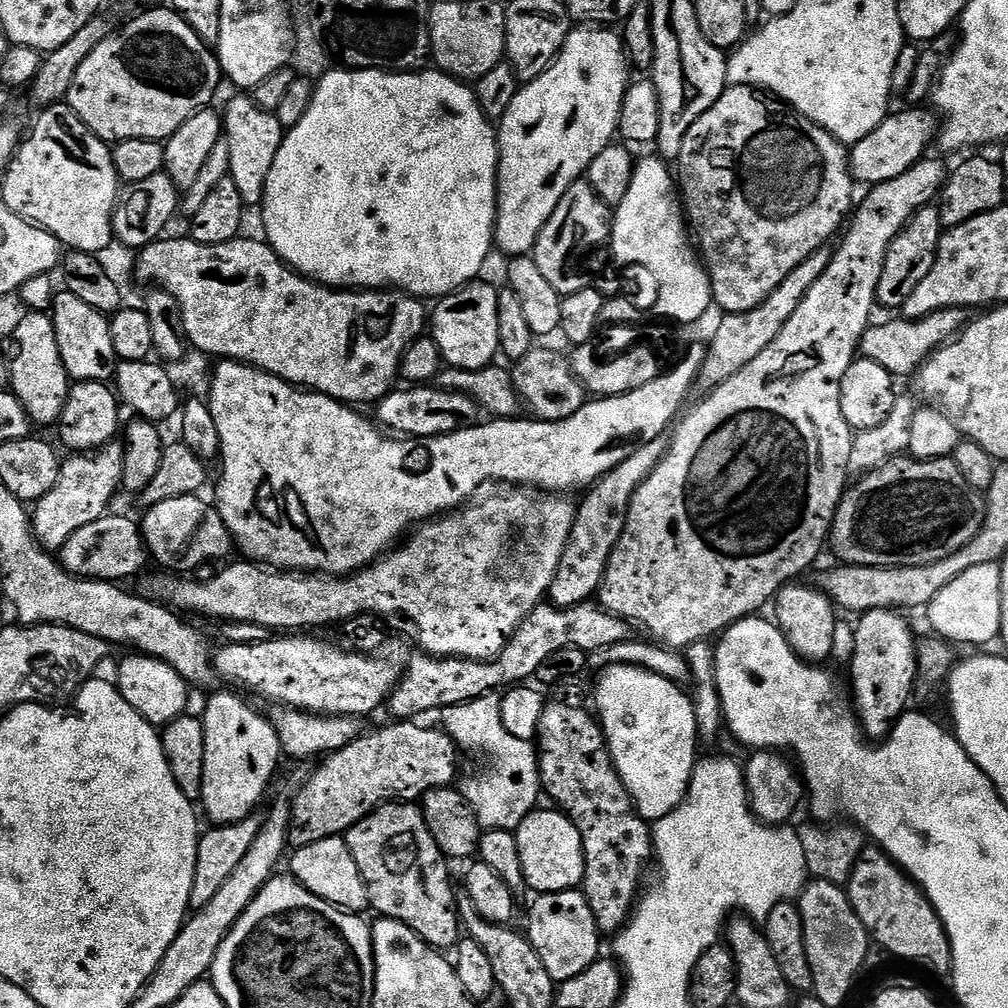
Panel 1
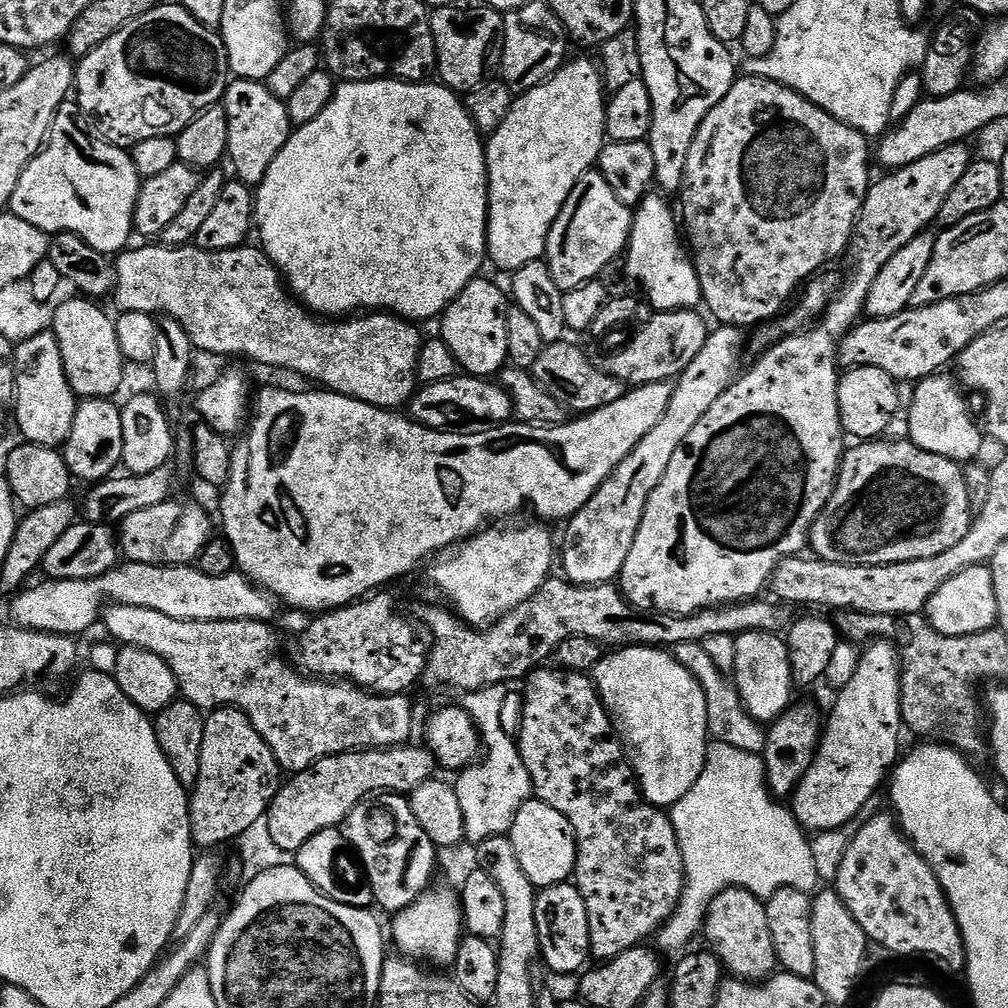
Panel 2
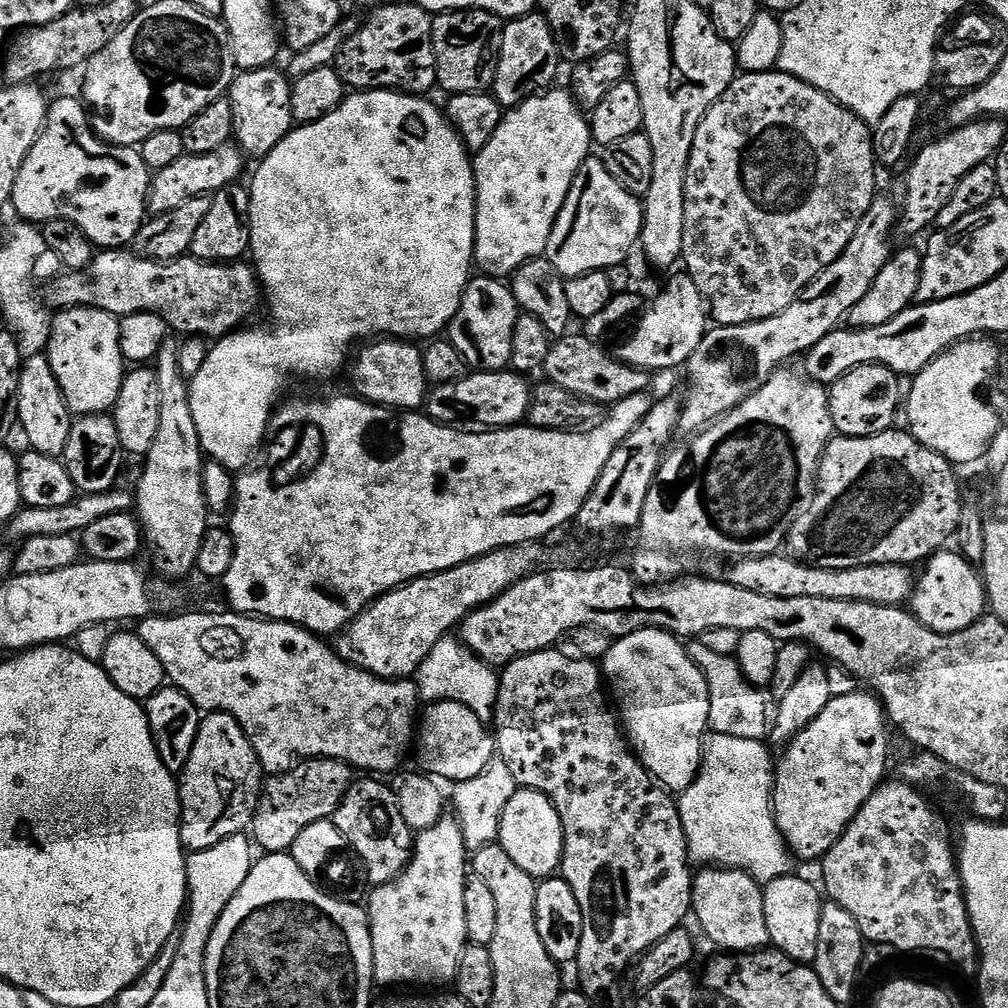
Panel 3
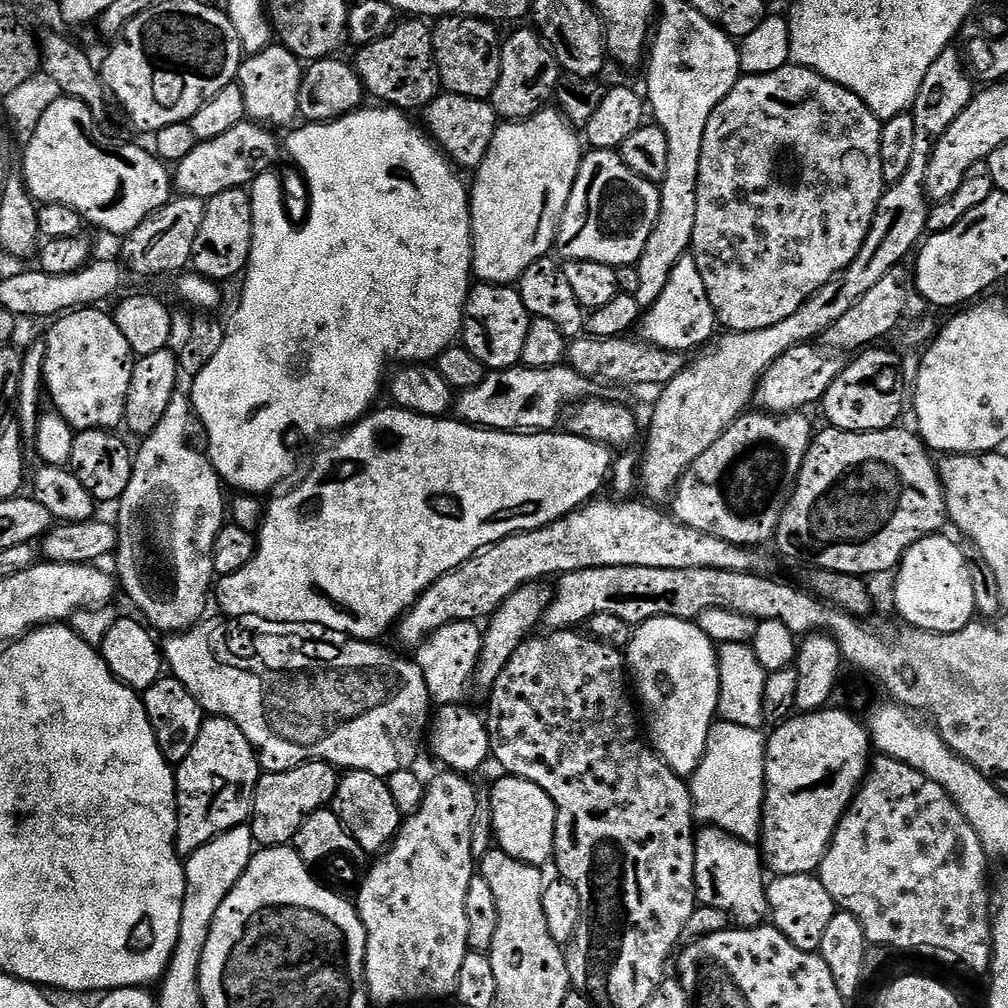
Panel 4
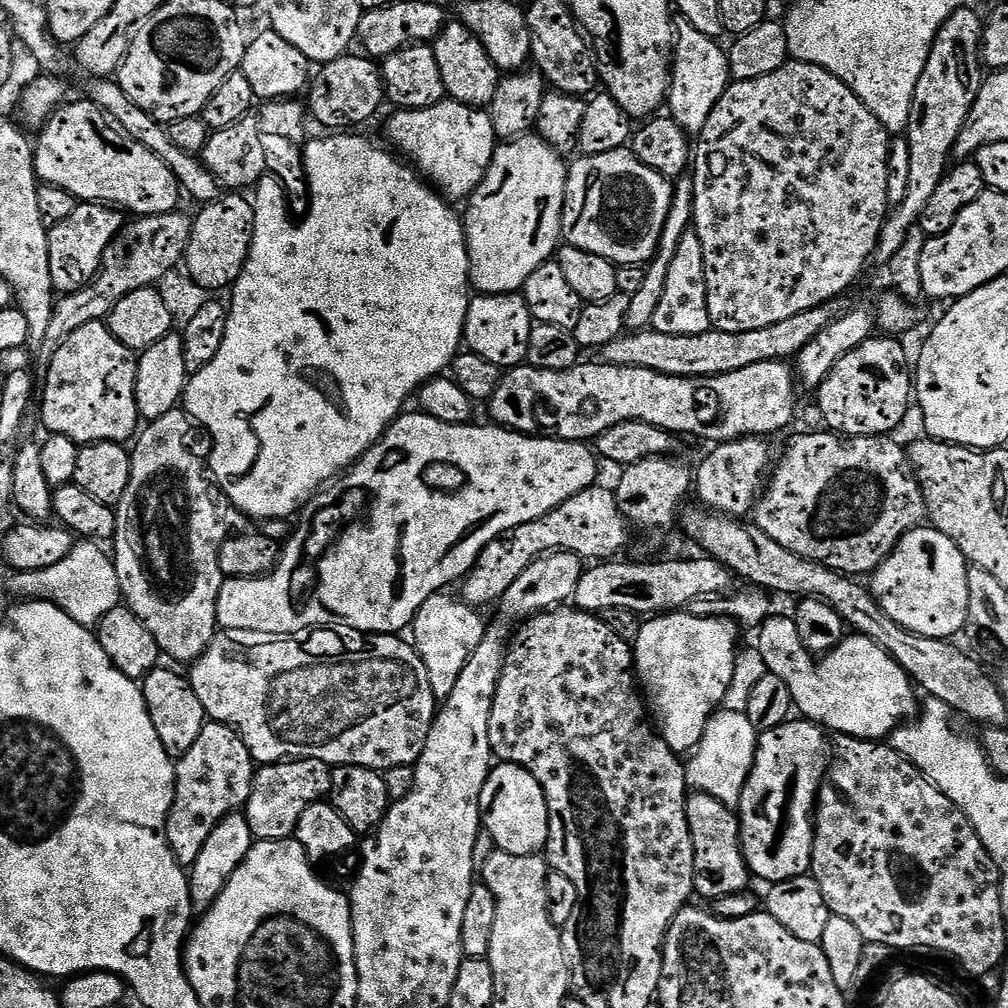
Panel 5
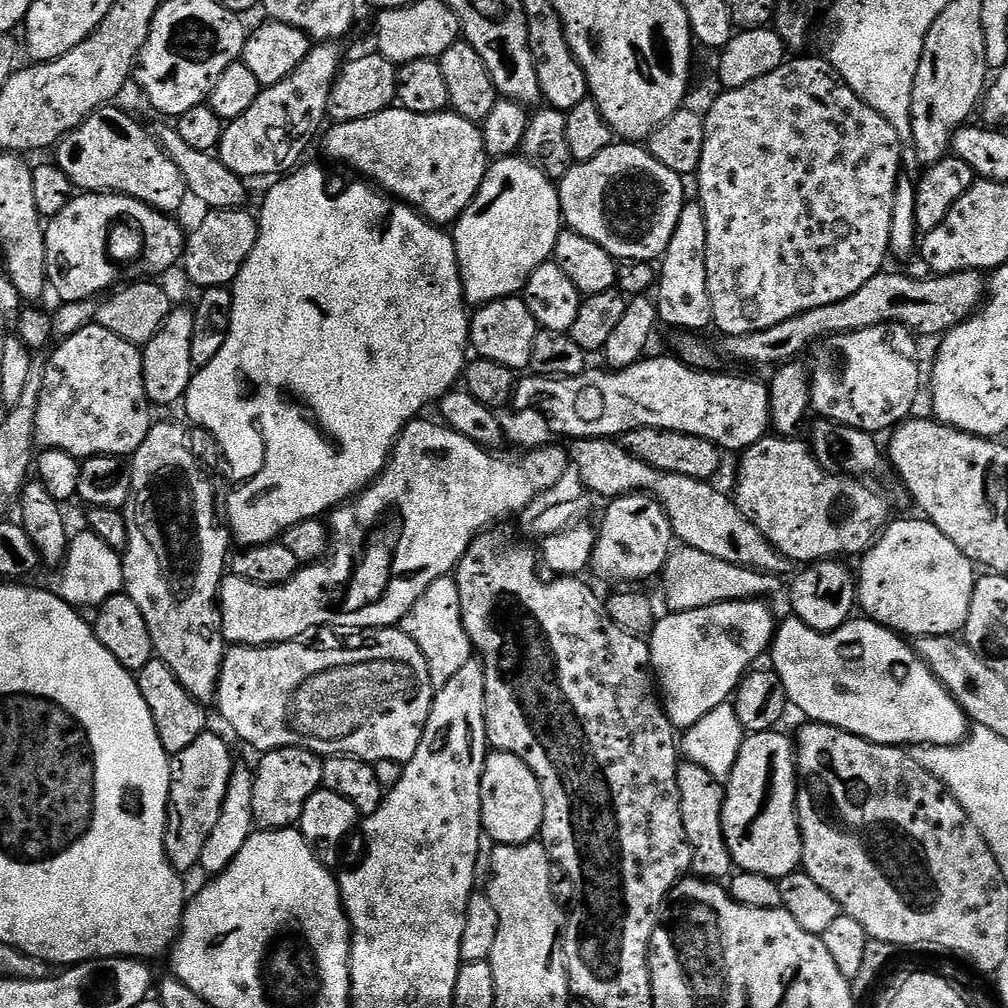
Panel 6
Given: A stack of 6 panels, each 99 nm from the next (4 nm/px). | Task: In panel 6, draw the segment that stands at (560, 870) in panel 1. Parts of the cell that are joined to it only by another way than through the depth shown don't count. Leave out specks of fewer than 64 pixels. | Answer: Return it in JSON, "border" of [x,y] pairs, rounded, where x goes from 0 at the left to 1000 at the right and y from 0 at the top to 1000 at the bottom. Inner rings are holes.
{"border":[[[485,745],[478,768],[478,815],[480,825],[493,837],[527,837],[535,830],[540,811],[540,793],[534,772],[505,746]]]}

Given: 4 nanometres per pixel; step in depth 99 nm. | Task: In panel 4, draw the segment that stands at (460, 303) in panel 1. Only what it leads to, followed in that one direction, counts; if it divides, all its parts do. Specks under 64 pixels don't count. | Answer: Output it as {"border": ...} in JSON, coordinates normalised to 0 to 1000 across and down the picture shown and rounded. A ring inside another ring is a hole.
{"border":[[[473,281],[465,289],[460,305],[459,344],[464,345],[466,351],[470,351],[470,355],[480,361],[481,366],[513,364],[518,355],[518,342],[522,339],[522,327],[526,327],[528,316],[511,285],[503,282]]]}

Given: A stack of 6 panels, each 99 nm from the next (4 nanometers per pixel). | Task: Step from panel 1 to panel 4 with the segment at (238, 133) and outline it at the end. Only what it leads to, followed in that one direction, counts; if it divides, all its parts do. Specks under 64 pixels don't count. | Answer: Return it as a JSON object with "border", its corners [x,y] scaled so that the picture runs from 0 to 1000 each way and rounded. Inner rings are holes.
{"border":[[[271,42],[256,54],[246,56],[238,64],[236,82],[244,96],[244,116],[247,120],[271,128],[285,128],[293,124],[298,115],[296,93],[300,85],[303,64],[288,49],[278,42]],[[291,122],[291,123],[290,123]],[[271,123],[271,124],[270,124]],[[285,123],[290,123],[286,124]]]}

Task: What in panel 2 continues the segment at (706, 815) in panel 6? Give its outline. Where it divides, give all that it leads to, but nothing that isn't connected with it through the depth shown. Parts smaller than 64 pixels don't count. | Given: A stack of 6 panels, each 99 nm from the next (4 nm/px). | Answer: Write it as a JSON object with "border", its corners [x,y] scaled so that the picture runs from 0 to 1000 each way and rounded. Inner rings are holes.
{"border":[[[739,881],[716,883],[702,900],[696,933],[714,951],[723,969],[743,974],[757,974],[771,963],[768,931],[764,931],[764,914],[760,912],[760,896]]]}

